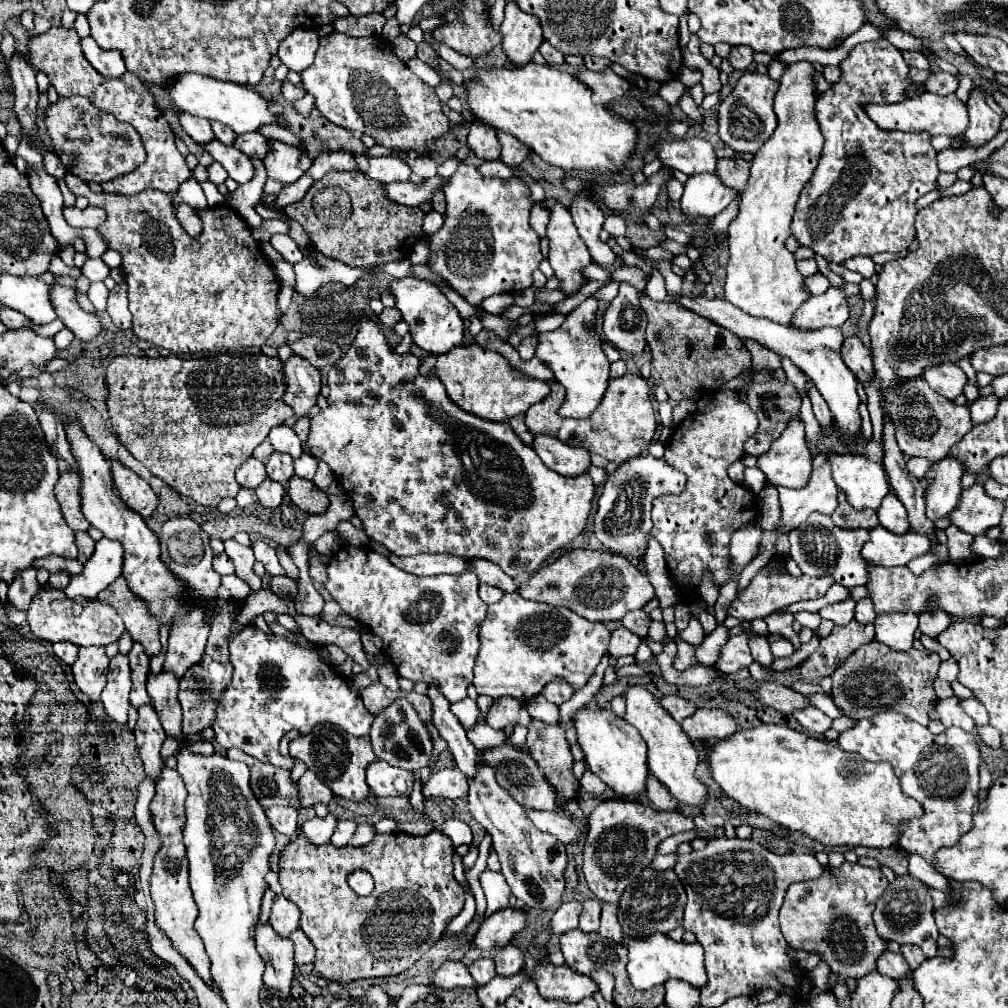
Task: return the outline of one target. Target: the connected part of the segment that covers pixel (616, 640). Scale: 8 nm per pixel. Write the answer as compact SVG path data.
M619 627L619 629L615 629L615 631L611 633L609 653L611 653L611 657L615 657L615 659L619 659L619 657L623 657L623 655L635 655L635 651L637 651L637 647L639 647L641 641L643 641L643 639L641 639L639 635L631 633L631 631L625 629L625 627Z

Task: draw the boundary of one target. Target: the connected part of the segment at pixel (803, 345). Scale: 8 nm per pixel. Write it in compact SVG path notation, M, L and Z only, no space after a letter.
M683 283L683 291L681 291L681 297L677 299L677 303L681 303L683 307L695 311L697 315L707 317L707 319L715 321L717 325L733 331L739 339L753 339L753 341L765 345L767 349L775 351L777 355L791 359L809 379L815 381L815 387L819 389L819 393L827 401L829 409L833 413L835 425L839 429L839 441L847 447L857 445L857 439L861 437L861 415L859 415L861 399L857 395L855 375L851 373L851 369L841 359L843 333L839 327L823 327L817 331L805 331L805 329L797 329L793 325L773 323L765 317L751 317L725 299L693 297L691 295L691 283Z

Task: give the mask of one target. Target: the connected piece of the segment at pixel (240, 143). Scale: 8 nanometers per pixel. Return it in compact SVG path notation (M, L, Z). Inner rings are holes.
M243 133L237 135L233 141L233 147L237 147L239 151L243 151L245 155L257 155L257 157L265 157L267 153L267 139L259 133Z

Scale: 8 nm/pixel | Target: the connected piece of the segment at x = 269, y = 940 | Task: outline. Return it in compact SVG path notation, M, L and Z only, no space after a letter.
M267 921L267 923L257 923L255 943L259 955L267 965L263 983L267 987L279 989L281 993L289 995L291 981L293 981L293 967L295 967L293 941L289 941L289 937L281 937L279 933L275 933L271 923Z

